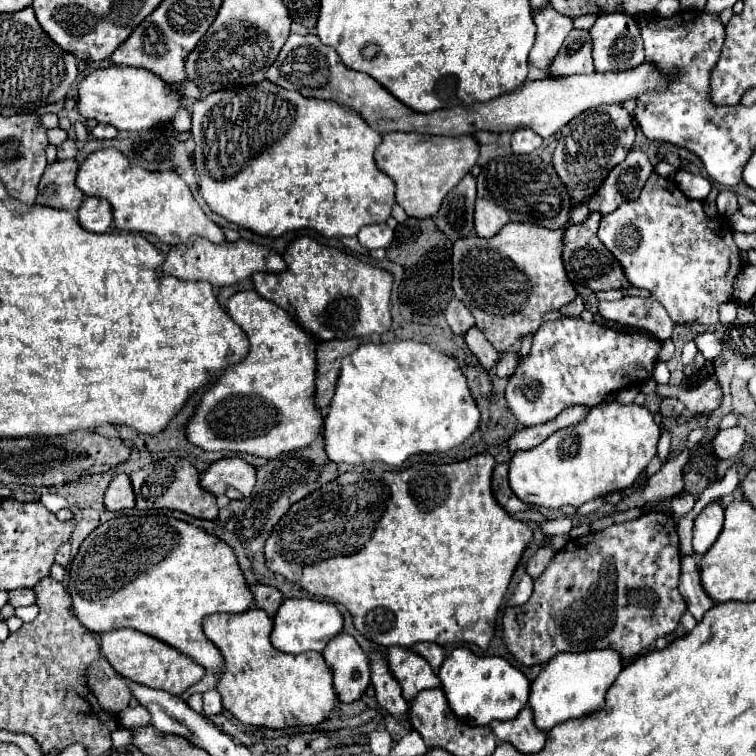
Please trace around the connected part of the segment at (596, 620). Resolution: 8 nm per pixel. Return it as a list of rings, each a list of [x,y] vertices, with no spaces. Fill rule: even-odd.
[[[645,512],[631,522],[571,538],[563,550],[553,556],[545,572],[535,578],[535,588],[527,604],[505,612],[503,642],[525,666],[545,664],[561,652],[585,652],[597,648],[611,648],[625,660],[635,658],[659,636],[671,634],[677,628],[681,614],[687,610],[685,600],[677,590],[679,572],[681,556],[675,520],[663,512]]]

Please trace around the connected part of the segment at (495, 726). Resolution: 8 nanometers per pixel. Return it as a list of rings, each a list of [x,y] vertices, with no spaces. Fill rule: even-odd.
[[[525,706],[513,720],[493,720],[489,726],[501,742],[509,742],[525,754],[541,750],[547,740],[547,734],[533,724],[533,710],[529,706]]]

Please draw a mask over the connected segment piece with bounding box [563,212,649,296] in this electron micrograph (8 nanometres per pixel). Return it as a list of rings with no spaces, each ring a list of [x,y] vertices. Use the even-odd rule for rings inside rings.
[[[593,212],[581,224],[569,224],[565,228],[565,234],[563,234],[563,264],[565,264],[569,280],[573,284],[587,286],[593,292],[599,292],[599,290],[621,290],[625,296],[649,296],[649,290],[635,288],[635,286],[631,286],[625,280],[623,272],[621,272],[621,264],[613,258],[613,254],[609,254],[605,244],[597,238],[599,220],[601,220],[601,214]]]

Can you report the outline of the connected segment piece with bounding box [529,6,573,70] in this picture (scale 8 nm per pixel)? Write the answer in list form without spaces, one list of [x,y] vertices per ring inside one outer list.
[[[545,6],[545,10],[533,14],[537,26],[537,40],[531,48],[529,62],[531,66],[547,70],[549,64],[555,60],[565,36],[573,28],[573,20],[553,10],[553,6]]]

